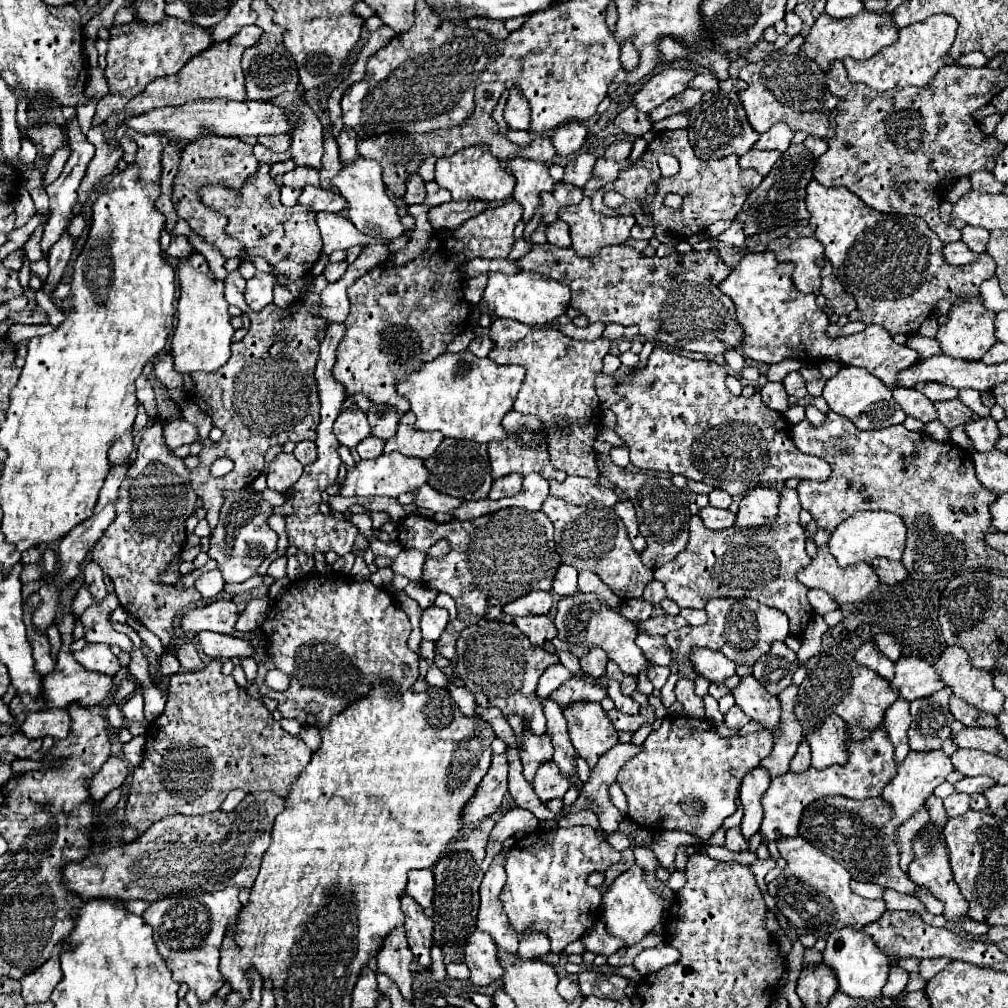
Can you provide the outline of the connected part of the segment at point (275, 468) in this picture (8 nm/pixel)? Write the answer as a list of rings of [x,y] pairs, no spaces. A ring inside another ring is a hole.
[[[278,454],[268,470],[268,488],[284,494],[298,482],[302,476],[302,464],[294,458],[294,454]]]

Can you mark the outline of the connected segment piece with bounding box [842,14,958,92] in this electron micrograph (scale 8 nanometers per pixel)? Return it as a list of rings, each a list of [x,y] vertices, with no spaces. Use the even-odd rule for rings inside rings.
[[[948,14],[930,16],[924,22],[910,24],[898,32],[898,40],[892,46],[884,48],[874,58],[866,62],[844,58],[842,62],[848,72],[848,78],[850,82],[862,82],[878,92],[906,88],[906,86],[926,88],[934,80],[934,74],[938,74],[938,70],[944,68],[946,62],[950,60],[950,46],[954,42],[956,28],[958,28],[958,22]]]

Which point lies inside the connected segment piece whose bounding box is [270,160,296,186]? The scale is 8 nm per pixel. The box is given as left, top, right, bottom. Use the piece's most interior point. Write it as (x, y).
(277, 171)

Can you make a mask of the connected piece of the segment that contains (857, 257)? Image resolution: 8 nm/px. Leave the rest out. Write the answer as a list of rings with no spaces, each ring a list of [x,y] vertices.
[[[812,180],[806,188],[806,208],[814,234],[838,234],[838,280],[858,302],[848,318],[878,324],[892,336],[918,332],[938,300],[958,304],[960,298],[978,296],[980,284],[996,270],[986,252],[968,266],[946,264],[940,238],[922,218],[876,212],[846,188],[824,188]]]

